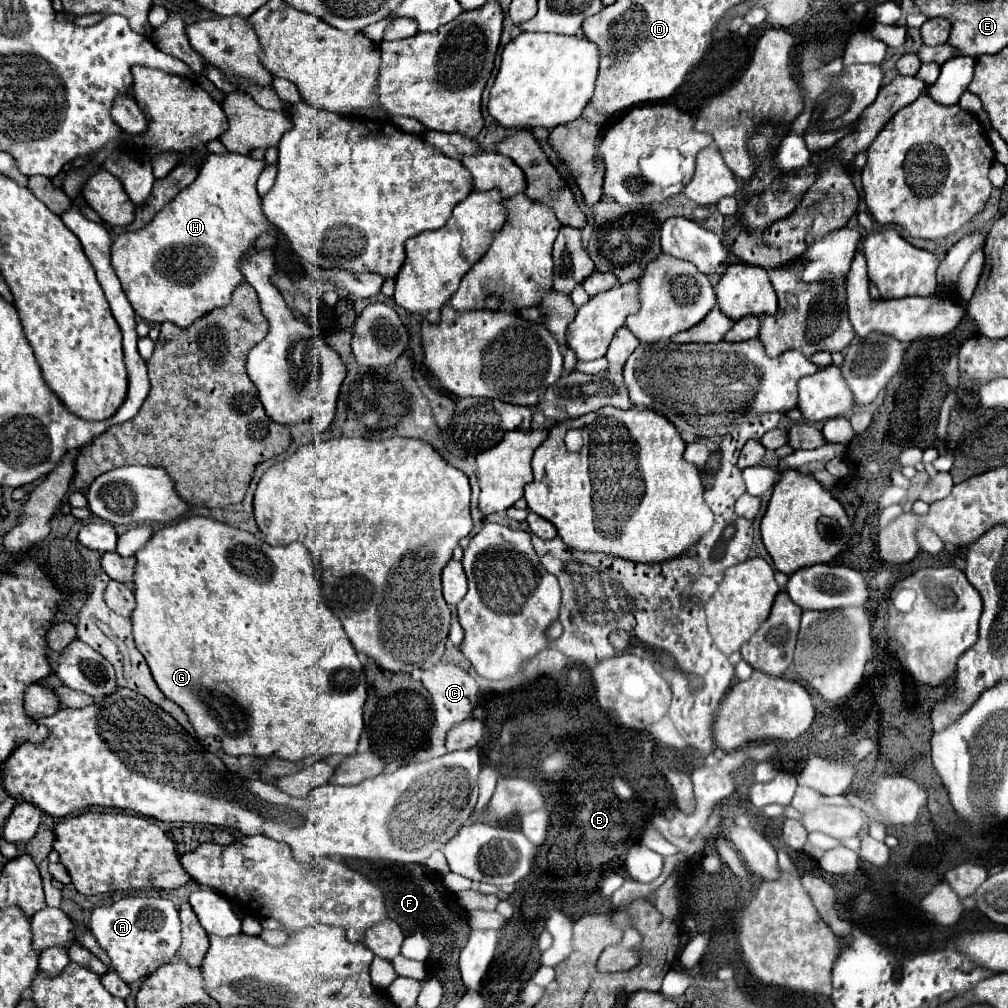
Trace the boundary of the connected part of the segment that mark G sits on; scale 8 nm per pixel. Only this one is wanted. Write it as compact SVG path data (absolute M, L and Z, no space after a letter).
M189 516L181 518L173 524L163 526L153 534L153 538L145 544L143 550L137 552L139 560L135 566L135 600L137 606L131 614L133 622L133 638L137 650L145 656L153 680L161 688L161 692L179 704L183 712L189 716L197 734L211 734L221 738L225 754L231 756L257 756L257 758L285 758L285 760L301 760L305 756L331 756L331 754L353 754L363 732L363 704L367 700L367 684L363 676L363 666L357 658L353 644L349 642L341 620L327 608L323 600L321 574L311 558L311 552L301 544L293 542L289 546L269 546L261 538L251 532L239 530L225 522L217 522L205 516Z

